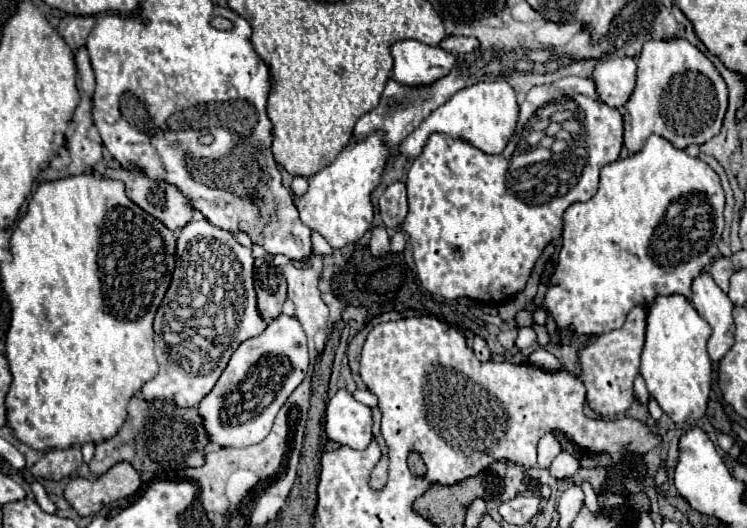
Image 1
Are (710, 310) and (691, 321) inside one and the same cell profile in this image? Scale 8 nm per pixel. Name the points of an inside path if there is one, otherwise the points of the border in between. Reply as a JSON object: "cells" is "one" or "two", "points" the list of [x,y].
{"cells":"two","points":[[691,301],[699,316],[704,318],[712,328],[712,334],[708,341],[708,353],[712,361]]}

